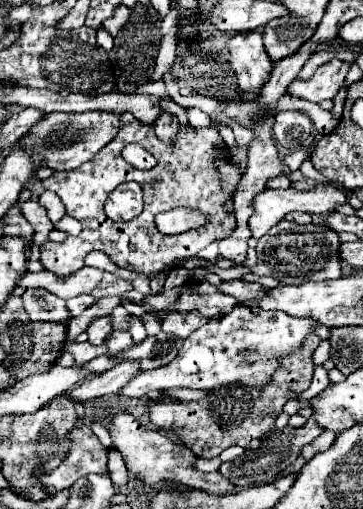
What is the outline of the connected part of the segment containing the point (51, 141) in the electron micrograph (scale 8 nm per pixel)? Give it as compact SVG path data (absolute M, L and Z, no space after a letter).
M86 111L86 113L48 113L44 115L28 133L28 141L36 141L40 157L52 171L72 171L78 169L84 161L90 161L112 137L116 137L120 127L120 115L106 111Z

